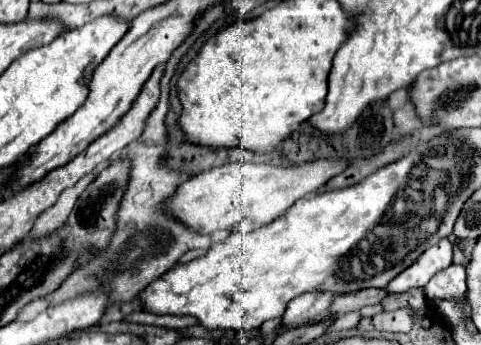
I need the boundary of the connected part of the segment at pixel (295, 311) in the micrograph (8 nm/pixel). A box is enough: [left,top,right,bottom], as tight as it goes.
[282,291,336,325]

